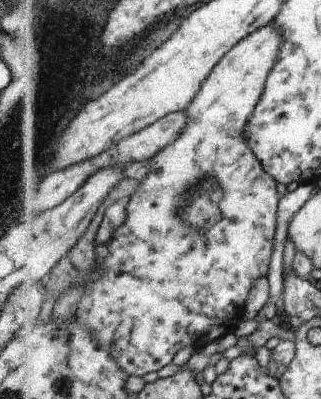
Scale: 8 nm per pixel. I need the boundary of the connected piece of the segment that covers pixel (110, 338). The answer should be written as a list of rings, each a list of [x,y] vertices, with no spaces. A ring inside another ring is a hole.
[[[271,21],[267,26],[256,30],[253,34],[242,39],[242,41],[231,49],[222,61],[214,68],[214,72],[203,83],[198,96],[188,106],[187,111],[190,119],[185,132],[173,144],[164,148],[157,156],[151,160],[147,176],[141,180],[137,192],[124,202],[126,208],[126,221],[120,226],[113,238],[108,242],[107,257],[99,260],[98,265],[105,269],[105,274],[99,280],[85,284],[83,296],[78,304],[79,316],[85,324],[97,335],[102,344],[105,341],[110,353],[118,360],[118,363],[133,375],[145,376],[154,370],[161,370],[173,362],[175,354],[191,344],[194,348],[202,347],[217,340],[229,340],[239,324],[243,321],[245,312],[245,302],[249,298],[251,289],[261,277],[267,277],[272,261],[273,247],[275,246],[278,206],[280,203],[279,192],[277,192],[277,181],[271,176],[262,165],[259,157],[244,139],[246,125],[254,114],[256,106],[262,100],[266,89],[267,79],[270,72],[278,62],[284,38],[282,32],[274,26]]]

